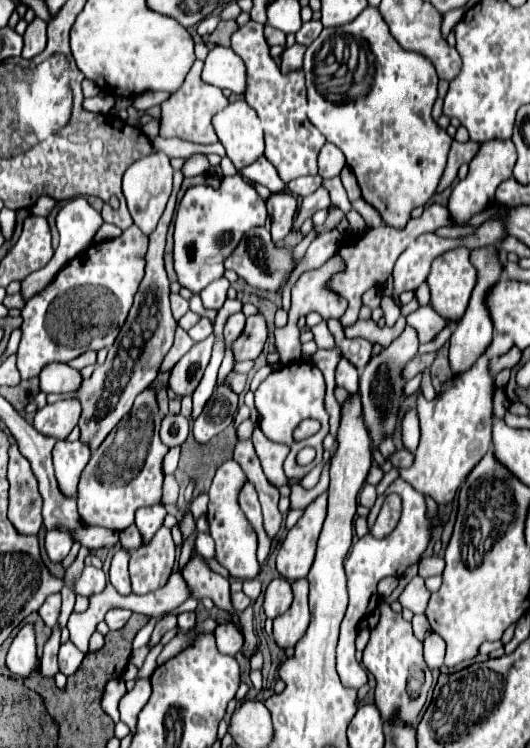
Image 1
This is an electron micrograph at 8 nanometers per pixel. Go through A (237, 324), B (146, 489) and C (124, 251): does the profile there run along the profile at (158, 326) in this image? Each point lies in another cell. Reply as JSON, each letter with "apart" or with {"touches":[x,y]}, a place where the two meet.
{"A":"apart","B":{"touches":[122,417]},"C":{"touches":[136,292]}}

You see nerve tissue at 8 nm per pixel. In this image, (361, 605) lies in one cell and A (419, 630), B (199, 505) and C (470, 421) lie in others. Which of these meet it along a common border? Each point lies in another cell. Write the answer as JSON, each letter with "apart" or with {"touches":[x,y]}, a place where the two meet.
{"A":"apart","B":"apart","C":{"touches":[411,487]}}

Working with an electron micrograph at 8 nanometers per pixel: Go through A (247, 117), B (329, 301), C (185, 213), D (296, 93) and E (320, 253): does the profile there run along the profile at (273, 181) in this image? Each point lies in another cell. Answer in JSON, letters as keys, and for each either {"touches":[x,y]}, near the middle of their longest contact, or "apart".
{"A":{"touches":[251,162]},"B":"apart","C":{"touches":[242,176]},"D":{"touches":[274,168]},"E":"apart"}

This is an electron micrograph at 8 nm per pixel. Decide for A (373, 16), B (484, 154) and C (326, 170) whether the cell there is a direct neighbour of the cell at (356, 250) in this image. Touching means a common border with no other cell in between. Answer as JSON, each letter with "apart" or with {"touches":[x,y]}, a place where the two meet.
{"A":{"touches":[396,226]},"B":{"touches":[450,215]},"C":"apart"}

